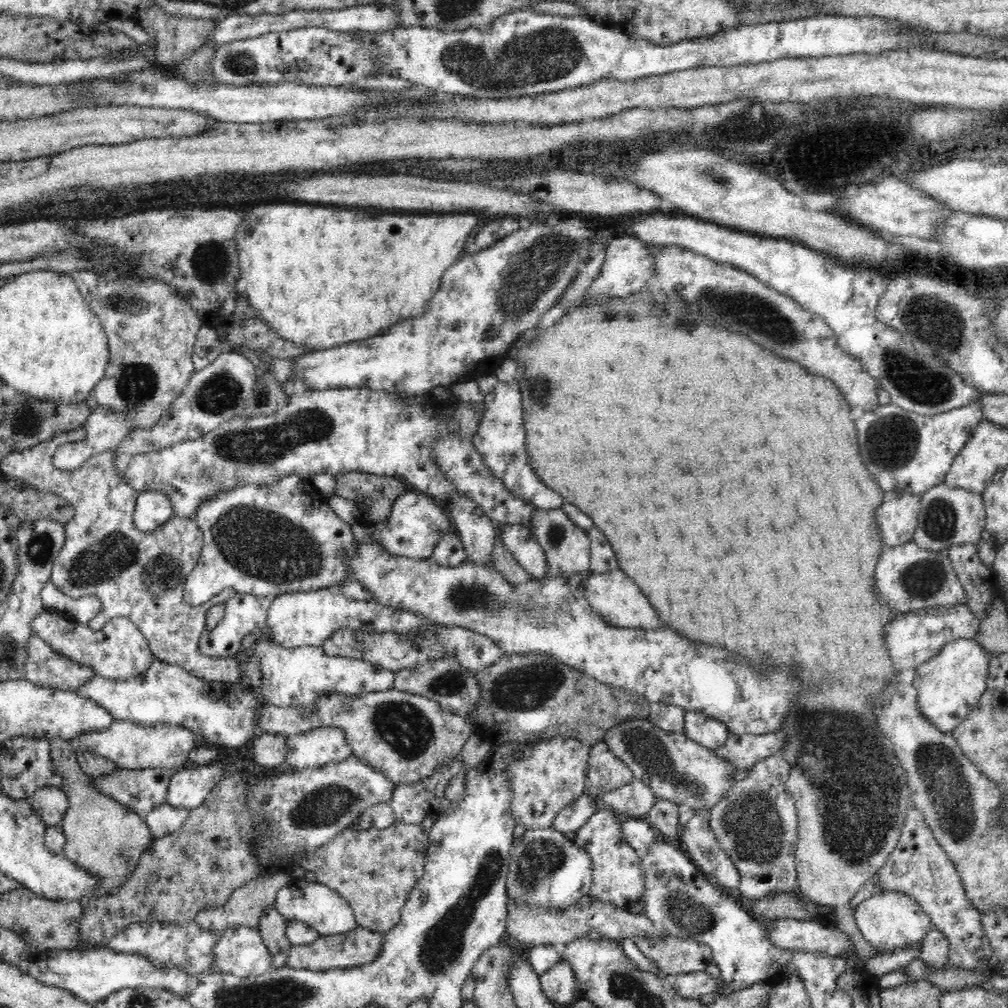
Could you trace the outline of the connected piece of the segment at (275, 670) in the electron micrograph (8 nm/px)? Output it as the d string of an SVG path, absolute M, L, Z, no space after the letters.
M267 635L255 640L252 645L252 654L256 663L258 663L258 669L260 669L260 692L265 700L272 704L302 706L302 704L309 704L312 700L316 700L318 694L332 692L332 690L338 690L342 694L348 695L388 690L393 688L396 678L394 671L386 670L384 667L366 660L360 658L330 658L324 655L321 646L304 645L296 648L280 646L280 643L268 638Z

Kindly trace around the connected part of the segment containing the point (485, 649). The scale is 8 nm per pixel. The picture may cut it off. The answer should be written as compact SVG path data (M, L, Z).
M444 627L439 632L439 639L431 648L431 653L425 658L436 659L440 656L444 656L445 658L456 658L463 666L465 666L465 668L471 668L471 670L477 671L480 668L494 664L494 662L502 655L503 654L500 648L496 646L496 643L493 643L484 635L462 627Z

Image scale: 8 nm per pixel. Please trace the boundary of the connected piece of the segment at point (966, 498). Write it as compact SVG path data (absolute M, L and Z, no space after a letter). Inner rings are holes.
M945 483L933 486L921 496L919 521L913 540L934 551L947 551L951 546L972 543L977 545L986 528L987 512L982 492Z

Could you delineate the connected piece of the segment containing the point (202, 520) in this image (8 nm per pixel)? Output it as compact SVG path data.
M292 475L267 487L239 486L206 501L196 519L205 537L198 562L184 582L182 601L189 607L202 606L230 587L257 597L322 589L340 593L339 587L354 579L351 562L359 555L360 543L354 539L352 523L340 518L310 477Z

